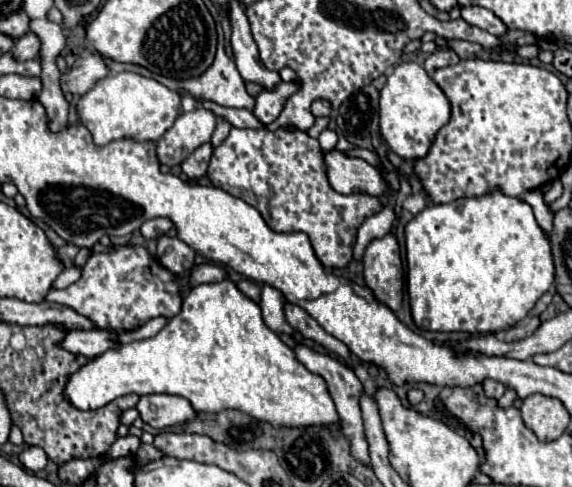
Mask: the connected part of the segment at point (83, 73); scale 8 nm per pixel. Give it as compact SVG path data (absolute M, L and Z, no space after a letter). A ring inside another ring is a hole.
M88 52L80 56L72 68L62 74L62 90L72 94L86 94L98 80L110 74L104 58L98 52Z

